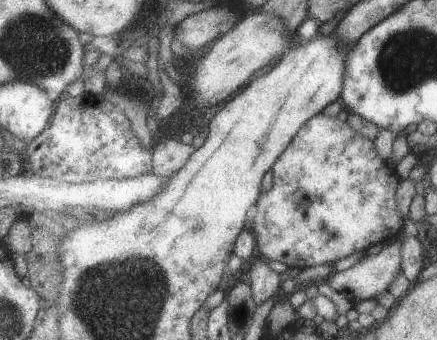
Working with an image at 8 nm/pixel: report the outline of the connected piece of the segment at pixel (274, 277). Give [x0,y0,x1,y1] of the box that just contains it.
[249,258,283,305]

